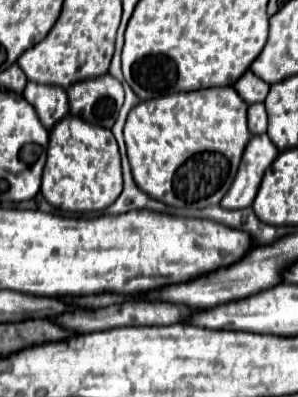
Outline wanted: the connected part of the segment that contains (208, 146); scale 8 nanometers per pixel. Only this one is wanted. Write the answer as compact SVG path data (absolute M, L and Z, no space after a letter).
M210 87L188 93L172 93L138 103L130 111L124 127L124 139L134 181L150 197L170 207L204 209L210 205L218 205L230 189L244 147L250 141L250 131L246 127L246 111L248 105L234 91L234 87Z

